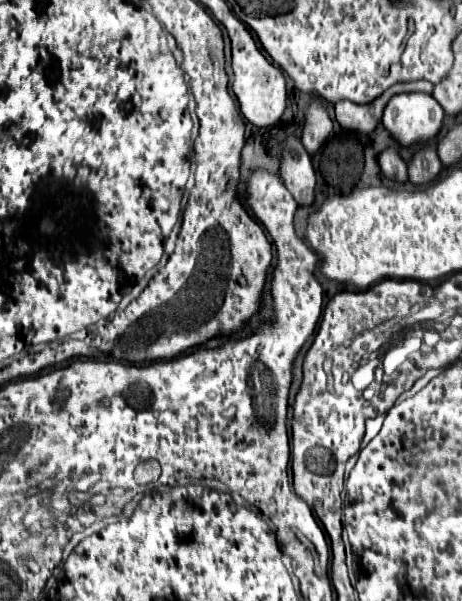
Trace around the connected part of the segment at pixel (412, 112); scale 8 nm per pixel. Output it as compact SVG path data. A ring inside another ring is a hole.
M403 92L387 102L383 126L399 144L411 146L419 140L433 138L441 130L443 118L445 112L431 94Z

